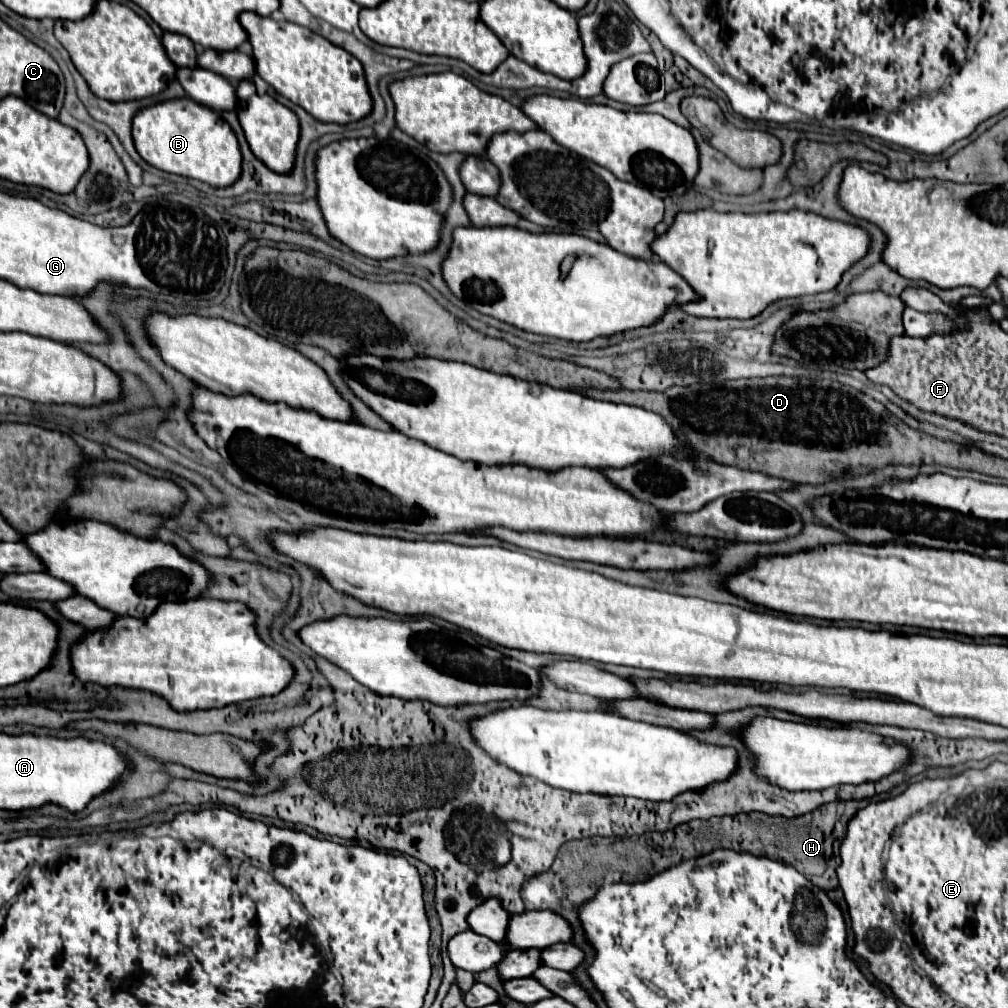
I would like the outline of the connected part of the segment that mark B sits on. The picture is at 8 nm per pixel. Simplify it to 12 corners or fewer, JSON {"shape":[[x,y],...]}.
{"shape":[[189,97],[141,109],[139,155],[229,187],[243,157],[221,113]]}

